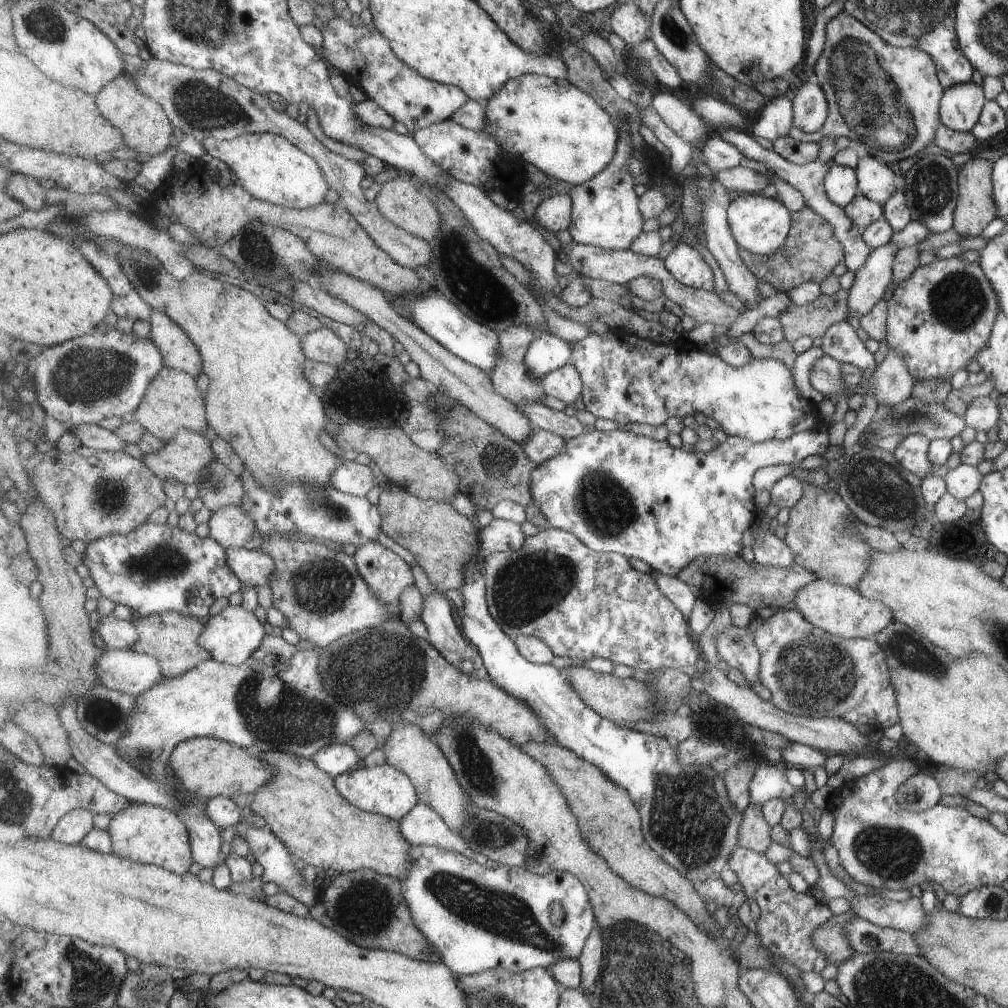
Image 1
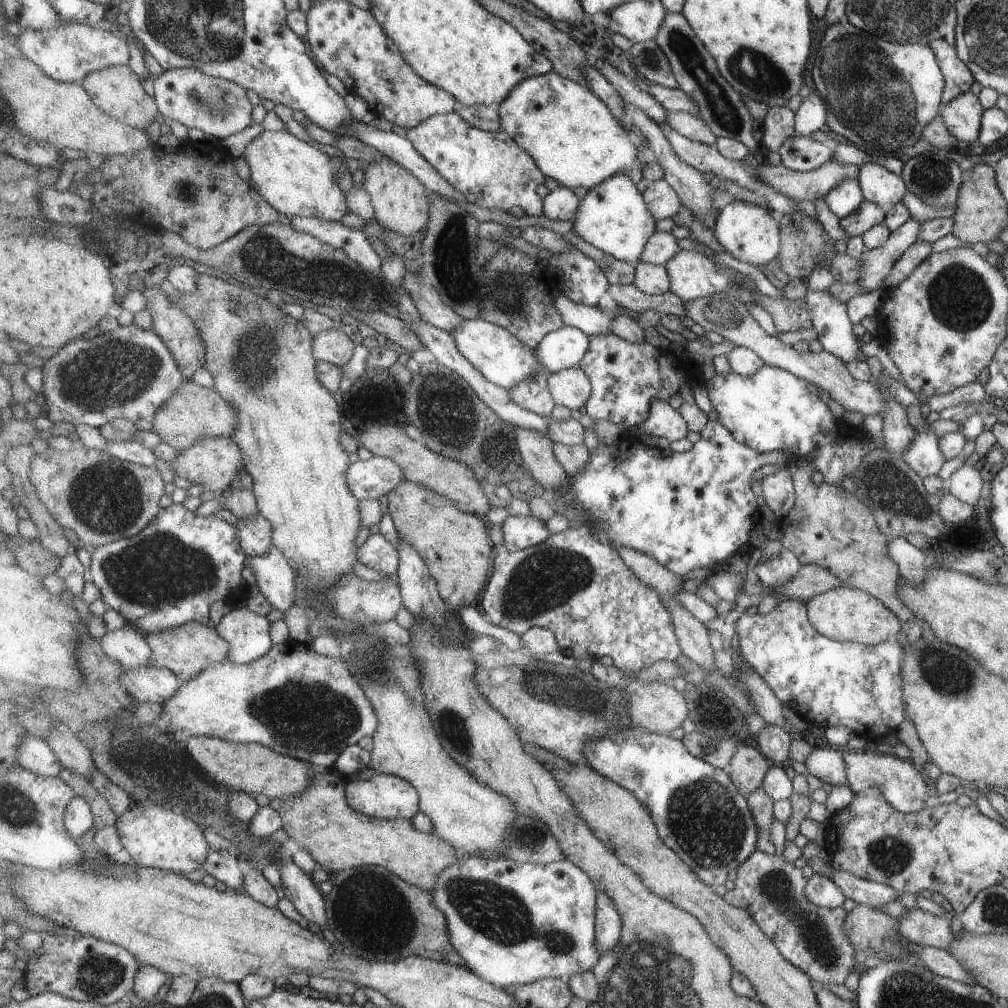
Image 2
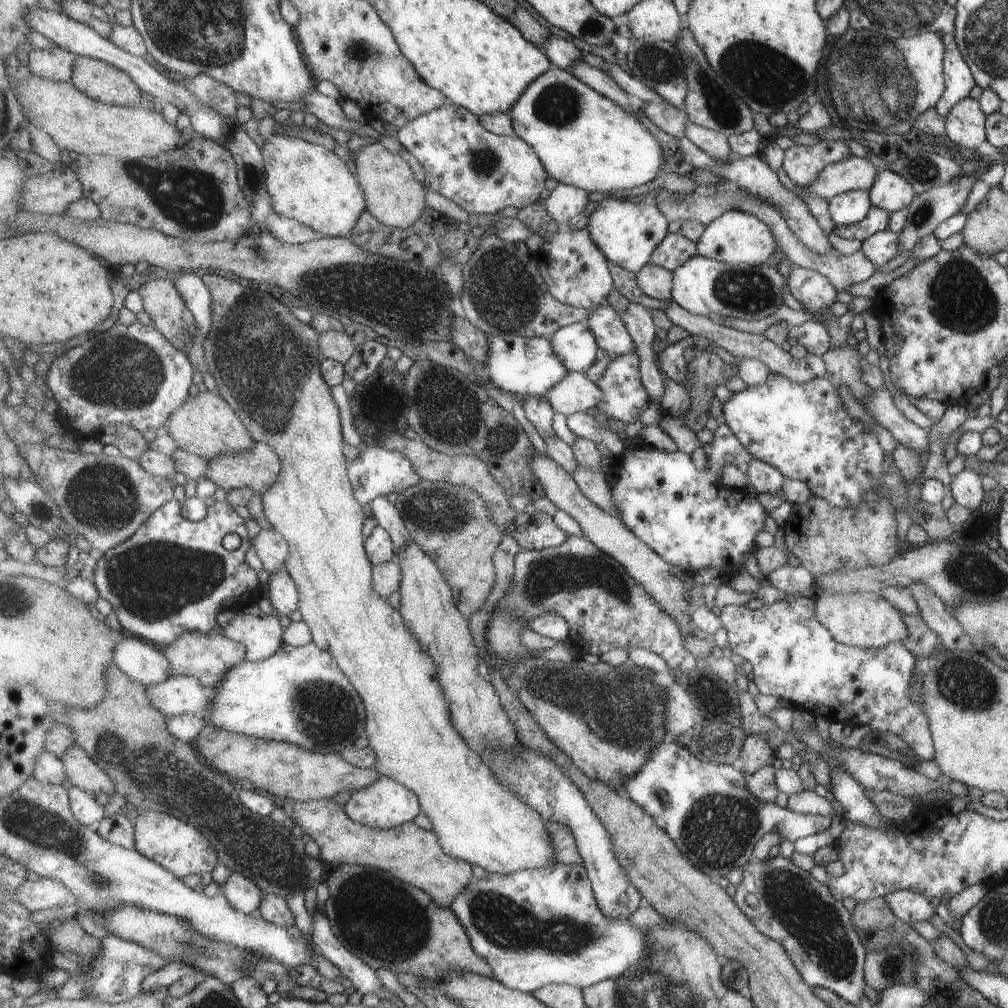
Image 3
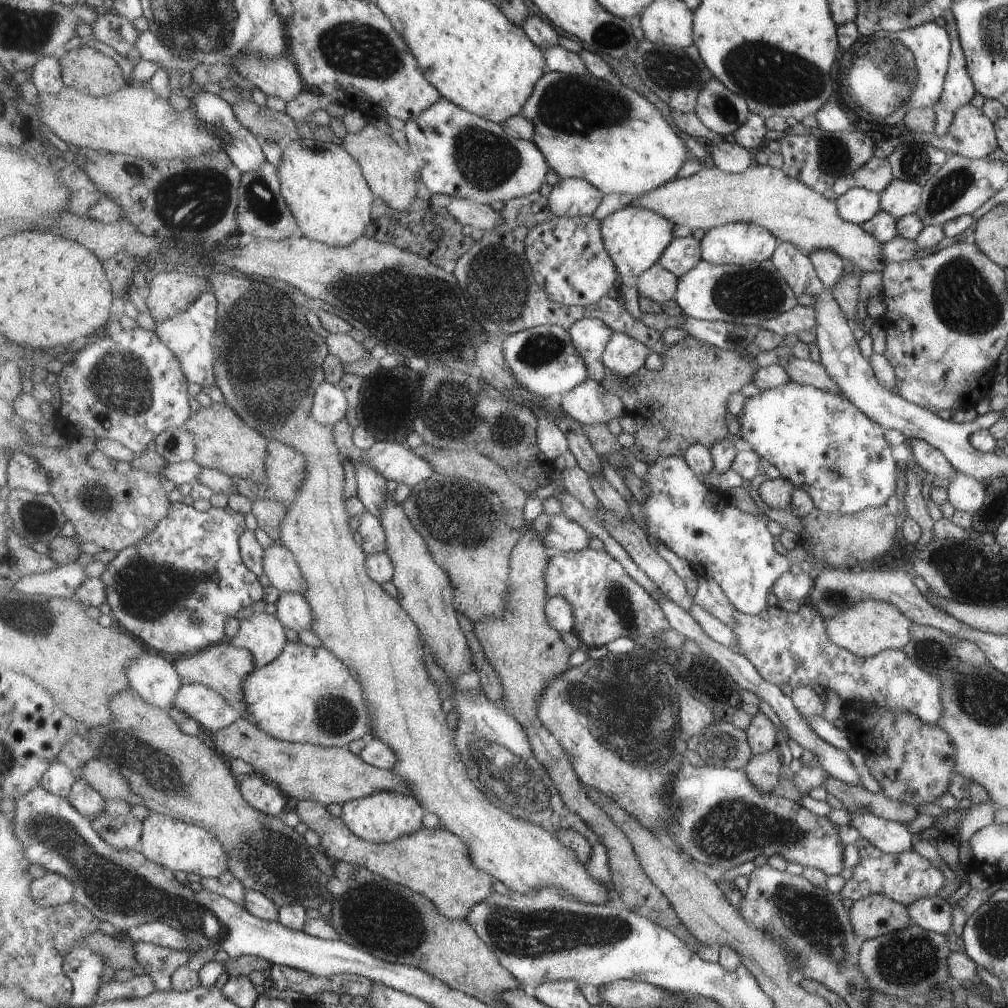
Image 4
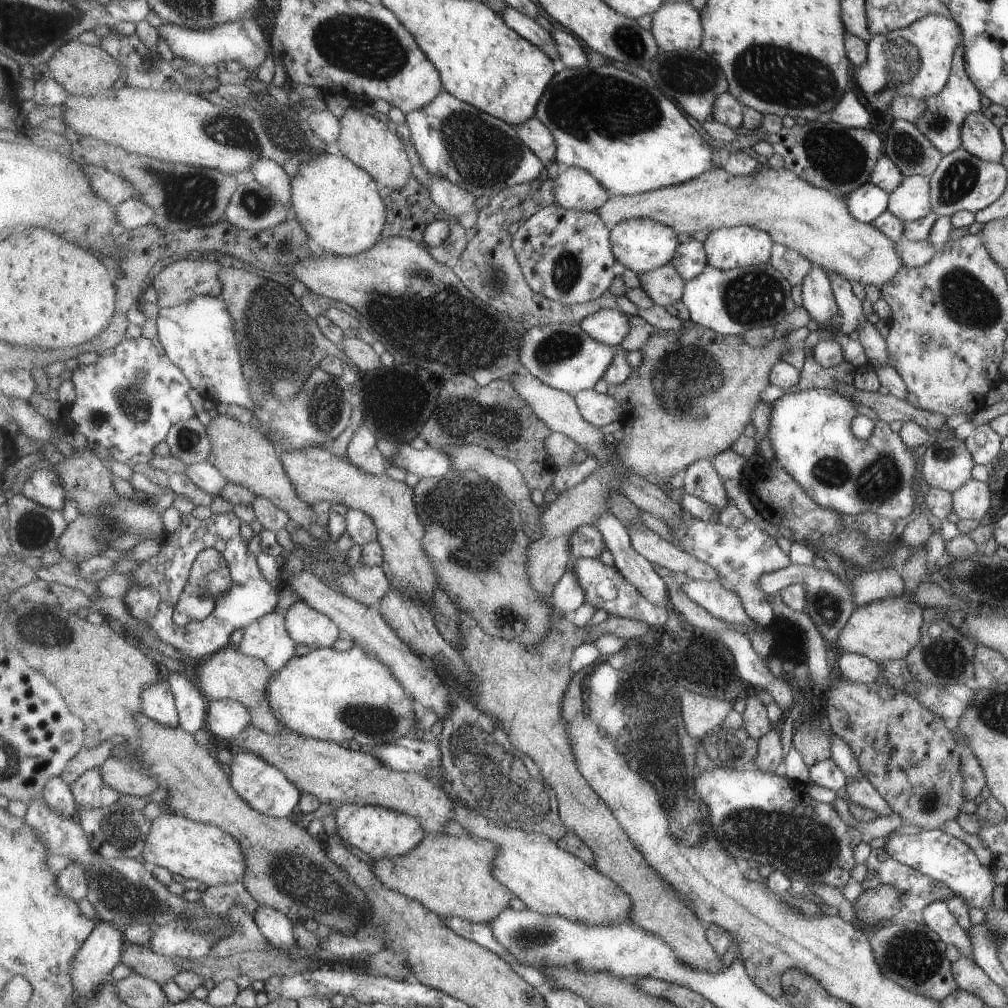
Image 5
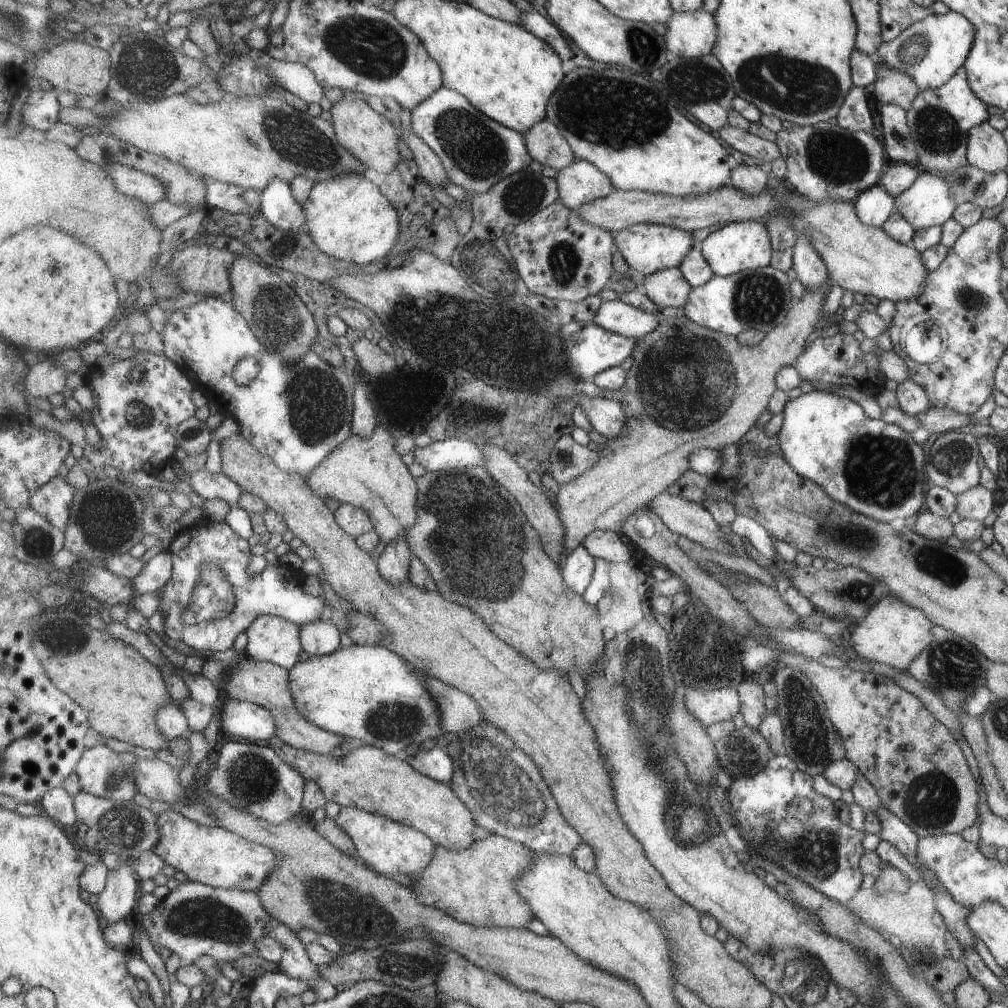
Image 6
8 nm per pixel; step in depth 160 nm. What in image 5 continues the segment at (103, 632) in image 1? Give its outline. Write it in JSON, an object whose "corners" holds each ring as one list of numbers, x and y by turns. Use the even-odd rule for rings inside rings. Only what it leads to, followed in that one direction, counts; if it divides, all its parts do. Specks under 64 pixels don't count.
{"corners":[[163,676,156,683,146,686,140,698,143,714,170,727,180,726,176,696,168,678]]}

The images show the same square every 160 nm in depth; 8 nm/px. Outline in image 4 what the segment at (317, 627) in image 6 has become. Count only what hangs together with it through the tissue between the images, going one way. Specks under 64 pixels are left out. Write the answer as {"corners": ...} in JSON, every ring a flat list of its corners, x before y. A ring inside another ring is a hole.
{"corners":[[282,592,272,609,286,628,297,632,312,630,313,611,303,593]]}

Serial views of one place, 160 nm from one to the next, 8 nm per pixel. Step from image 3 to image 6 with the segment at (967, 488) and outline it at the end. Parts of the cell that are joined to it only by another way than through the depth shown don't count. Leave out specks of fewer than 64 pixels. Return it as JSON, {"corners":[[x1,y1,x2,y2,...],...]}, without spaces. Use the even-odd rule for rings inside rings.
{"corners":[[977,483,973,488,954,495,955,512,961,519,982,521,991,510,991,491]]}

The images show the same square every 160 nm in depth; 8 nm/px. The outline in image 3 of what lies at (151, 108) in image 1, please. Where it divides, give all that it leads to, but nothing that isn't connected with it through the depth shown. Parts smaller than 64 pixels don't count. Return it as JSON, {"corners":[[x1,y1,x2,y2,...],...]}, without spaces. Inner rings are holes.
{"corners":[[78,56,71,83,93,100,105,104,120,107,146,104,143,90,132,76,101,59]]}

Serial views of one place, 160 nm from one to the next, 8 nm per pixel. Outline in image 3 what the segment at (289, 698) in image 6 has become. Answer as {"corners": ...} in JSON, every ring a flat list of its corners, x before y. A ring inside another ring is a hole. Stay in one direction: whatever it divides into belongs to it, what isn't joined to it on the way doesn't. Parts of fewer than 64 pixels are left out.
{"corners":[[218,630,211,633,184,632,177,640,165,646,162,651,171,661,171,675,197,677,197,680,200,680,202,685,216,690,216,686,219,683,222,684,227,672,246,660,247,649,245,644,231,640,222,631]]}

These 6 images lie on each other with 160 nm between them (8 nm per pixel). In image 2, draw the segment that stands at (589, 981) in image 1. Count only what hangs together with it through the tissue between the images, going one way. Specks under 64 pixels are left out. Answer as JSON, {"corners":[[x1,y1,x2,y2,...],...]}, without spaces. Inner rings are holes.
{"corners":[[598,891,595,944,599,954,614,950,622,933,623,919,608,892]]}

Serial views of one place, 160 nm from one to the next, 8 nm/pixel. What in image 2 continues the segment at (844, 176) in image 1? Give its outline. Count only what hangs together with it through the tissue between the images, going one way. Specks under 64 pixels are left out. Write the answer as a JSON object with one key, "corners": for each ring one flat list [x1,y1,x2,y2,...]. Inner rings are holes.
{"corners":[[843,179,832,186,825,194,824,201,831,212,841,218,853,212,863,200,857,179]]}

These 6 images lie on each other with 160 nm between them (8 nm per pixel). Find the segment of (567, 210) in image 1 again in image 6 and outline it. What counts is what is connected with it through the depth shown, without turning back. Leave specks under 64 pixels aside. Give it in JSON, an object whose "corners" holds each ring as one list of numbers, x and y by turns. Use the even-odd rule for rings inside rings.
{"corners":[[577,159,557,172,555,177,559,199,575,210,616,190,609,176,589,161]]}

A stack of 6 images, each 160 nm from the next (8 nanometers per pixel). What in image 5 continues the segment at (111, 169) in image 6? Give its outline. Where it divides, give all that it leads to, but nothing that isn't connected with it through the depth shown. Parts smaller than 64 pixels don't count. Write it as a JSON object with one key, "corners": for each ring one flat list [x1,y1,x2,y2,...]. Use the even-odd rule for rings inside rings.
{"corners":[[85,165,82,169,90,178,92,189,114,207,134,198,136,189,130,180,97,165]]}

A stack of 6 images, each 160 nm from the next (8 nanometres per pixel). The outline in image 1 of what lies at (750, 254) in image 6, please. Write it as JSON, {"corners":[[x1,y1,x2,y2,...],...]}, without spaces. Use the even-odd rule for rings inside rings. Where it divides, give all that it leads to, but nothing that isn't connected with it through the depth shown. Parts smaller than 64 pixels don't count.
{"corners":[[741,193,728,207,728,221,739,248,750,250,756,255,769,256,777,252,788,239,792,231,793,215,779,198]]}

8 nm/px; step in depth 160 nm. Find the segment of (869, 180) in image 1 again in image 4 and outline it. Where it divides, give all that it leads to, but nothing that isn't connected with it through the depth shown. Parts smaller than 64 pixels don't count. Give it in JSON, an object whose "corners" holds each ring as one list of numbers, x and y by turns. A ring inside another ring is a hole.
{"corners":[[893,178,879,194,879,208,895,219,915,214,922,190,921,185]]}

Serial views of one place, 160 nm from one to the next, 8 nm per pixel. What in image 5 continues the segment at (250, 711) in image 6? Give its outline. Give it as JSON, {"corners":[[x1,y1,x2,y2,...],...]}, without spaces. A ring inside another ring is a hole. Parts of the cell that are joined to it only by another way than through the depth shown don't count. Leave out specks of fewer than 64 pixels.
{"corners":[[210,699,206,722,213,734,227,740,253,725,252,714,247,708,231,699]]}

